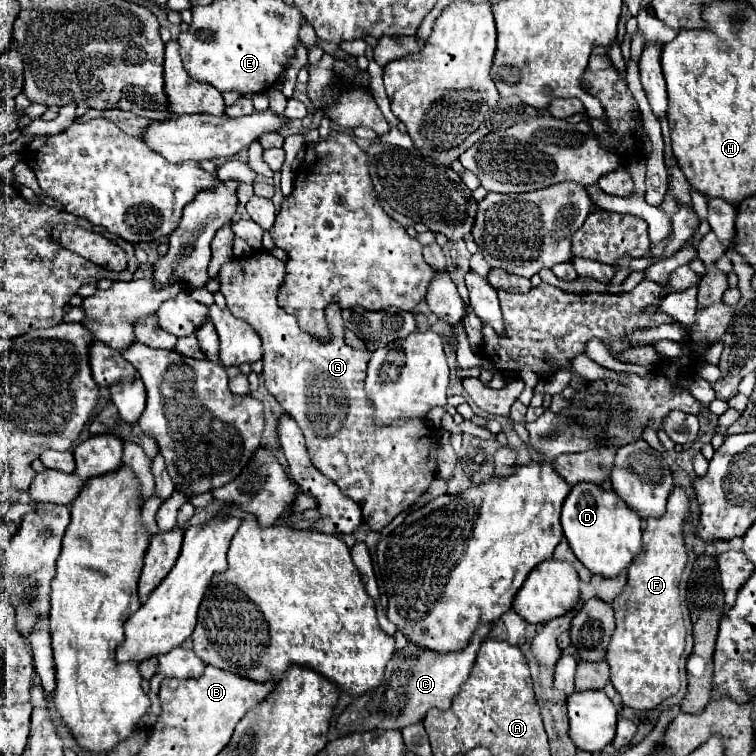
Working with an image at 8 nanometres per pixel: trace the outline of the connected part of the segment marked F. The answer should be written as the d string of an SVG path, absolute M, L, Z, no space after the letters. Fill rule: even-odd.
M674 488L668 496L666 512L644 522L642 550L628 568L624 592L612 600L616 630L604 660L610 666L610 682L622 696L622 702L636 710L652 710L680 688L678 662L684 652L686 628L678 600L678 582L688 560L682 536L686 516L688 496L682 488Z

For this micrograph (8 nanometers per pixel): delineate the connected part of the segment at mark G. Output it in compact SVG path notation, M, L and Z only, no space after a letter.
M258 250L258 254L252 254L248 258L234 258L226 262L220 268L218 280L220 280L220 292L226 298L228 310L248 320L252 324L264 346L264 382L270 394L280 402L286 414L290 414L298 426L302 428L306 436L306 446L312 464L328 476L348 498L352 498L356 504L360 504L366 524L372 530L382 530L386 524L390 524L400 512L404 512L412 502L416 502L430 486L430 482L436 476L436 432L430 430L422 420L402 420L402 424L392 424L386 428L376 428L374 420L370 420L370 402L364 396L364 378L366 378L366 366L370 352L354 350L344 342L344 320L342 310L338 304L326 306L326 322L330 330L330 340L322 342L316 336L300 330L296 316L284 312L276 304L278 288L282 286L282 280L286 276L284 262L274 258L266 250Z

